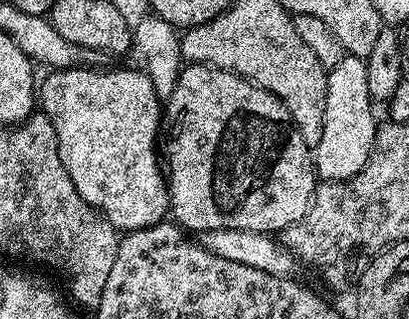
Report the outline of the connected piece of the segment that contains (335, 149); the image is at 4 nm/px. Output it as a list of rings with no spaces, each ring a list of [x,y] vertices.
[[[344,55],[337,66],[328,69],[325,98],[325,122],[318,146],[313,149],[316,175],[322,180],[341,181],[356,176],[371,157],[375,145],[377,120],[373,118],[373,103],[368,92],[367,64],[362,57]]]

